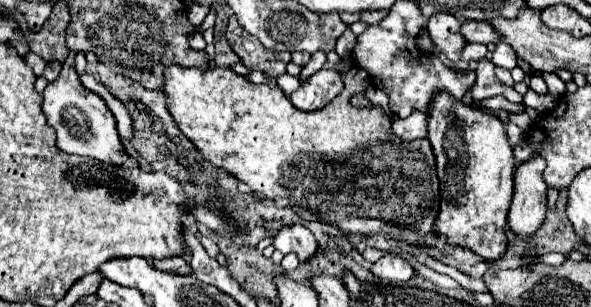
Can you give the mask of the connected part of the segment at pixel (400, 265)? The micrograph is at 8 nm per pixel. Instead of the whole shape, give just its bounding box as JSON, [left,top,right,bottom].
[372,255,414,283]

